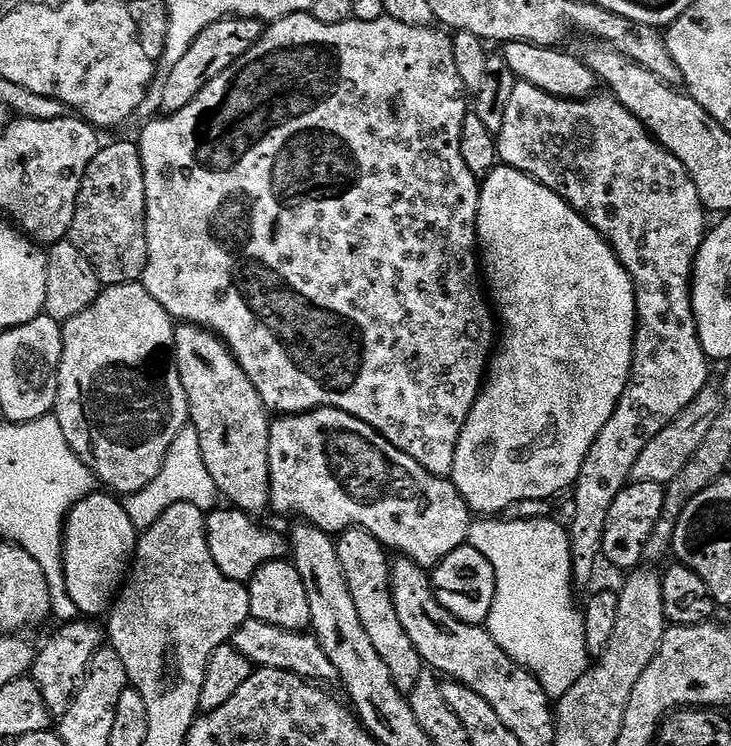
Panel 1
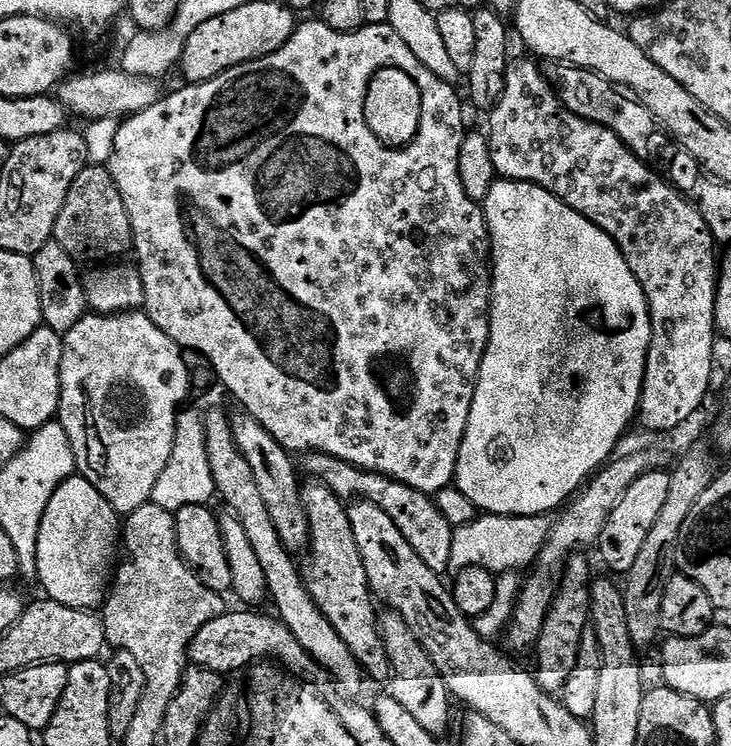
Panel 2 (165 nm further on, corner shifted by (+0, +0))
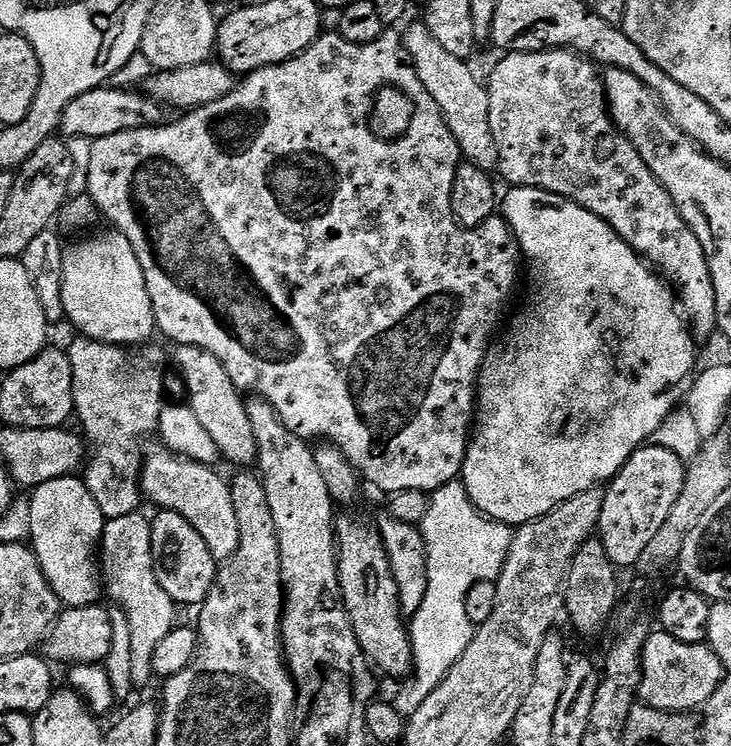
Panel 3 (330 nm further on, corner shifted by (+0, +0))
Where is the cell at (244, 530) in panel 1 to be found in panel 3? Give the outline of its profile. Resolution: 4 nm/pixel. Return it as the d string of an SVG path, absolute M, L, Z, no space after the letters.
M163 510L151 517L152 525L152 557L154 558L154 578L158 578L158 586L170 594L177 606L203 604L210 594L210 586L214 586L214 578L218 571L218 561L210 554L202 534L182 518L182 514L174 514Z

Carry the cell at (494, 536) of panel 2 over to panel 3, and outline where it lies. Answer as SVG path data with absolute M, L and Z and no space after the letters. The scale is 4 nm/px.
M459 479L451 480L446 486L437 488L431 493L428 508L418 527L426 544L428 585L426 586L426 598L422 598L422 606L410 620L412 674L401 683L404 685L401 686L400 693L394 697L396 709L406 718L412 716L414 710L418 710L418 706L422 706L426 698L430 698L430 694L434 694L434 690L446 678L454 662L462 658L466 646L470 646L474 626L470 618L466 618L466 594L470 594L470 590L478 582L483 580L495 582L500 577L513 534L513 529L509 525L492 520L476 509Z

